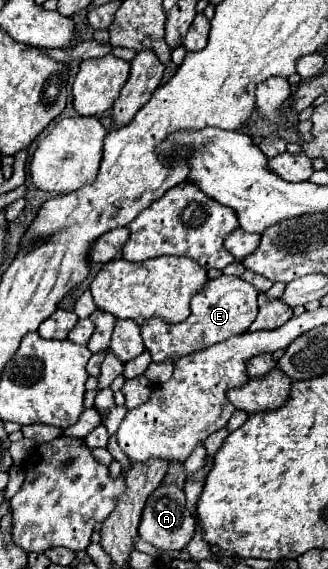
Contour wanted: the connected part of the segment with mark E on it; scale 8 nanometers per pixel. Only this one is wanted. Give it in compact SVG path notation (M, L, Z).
M222 275L218 279L208 279L206 285L192 297L190 301L192 313L186 321L172 325L162 319L148 319L146 323L140 325L144 347L152 355L154 363L164 363L170 359L172 365L176 365L180 357L226 341L228 337L246 333L258 315L256 297L258 291L250 283L244 283L240 277Z

